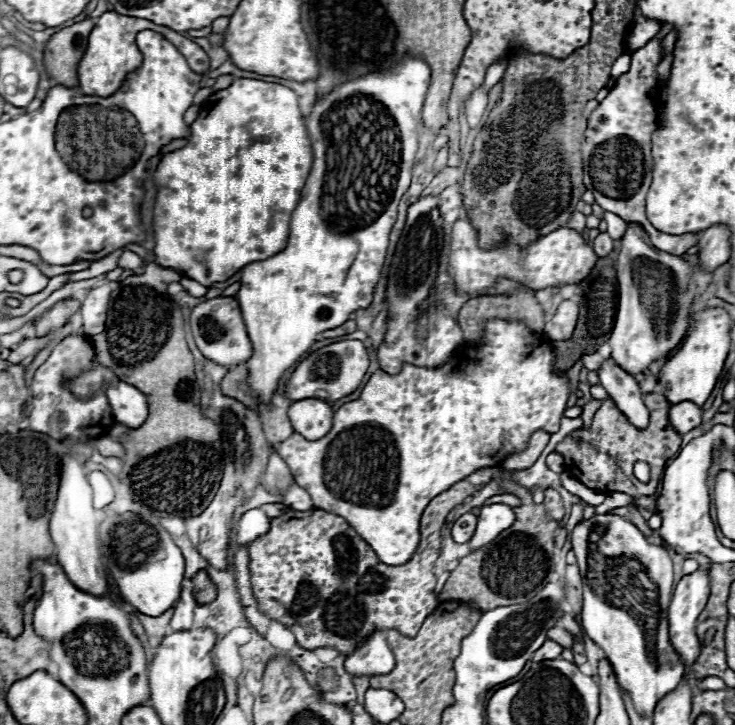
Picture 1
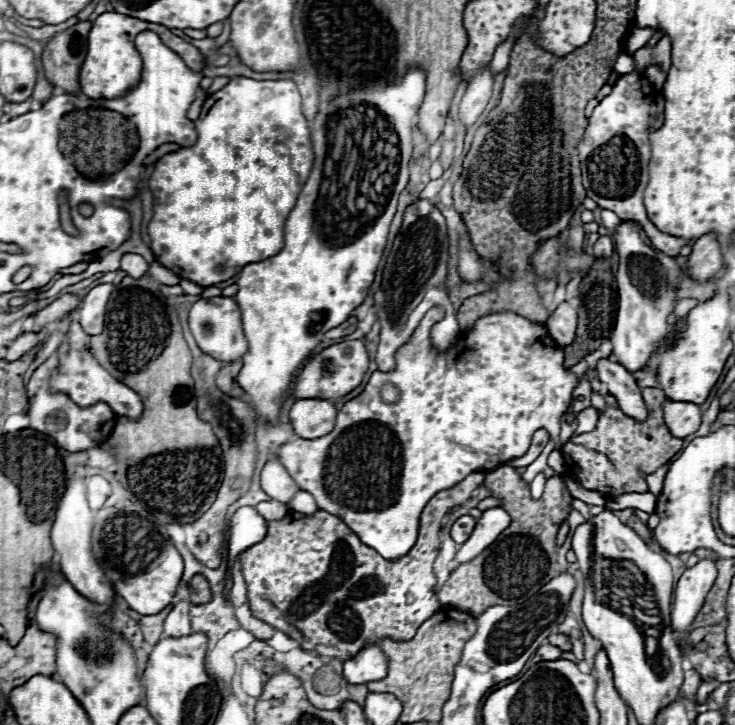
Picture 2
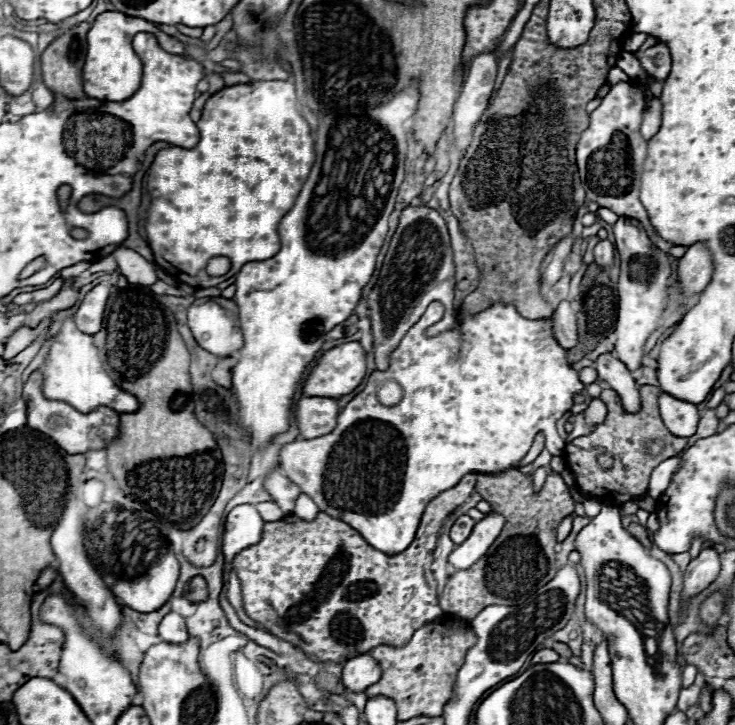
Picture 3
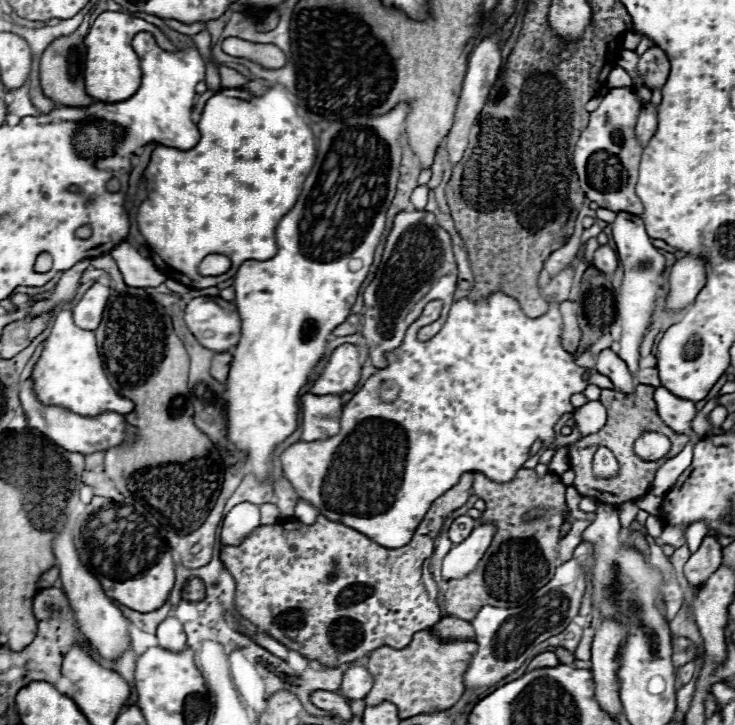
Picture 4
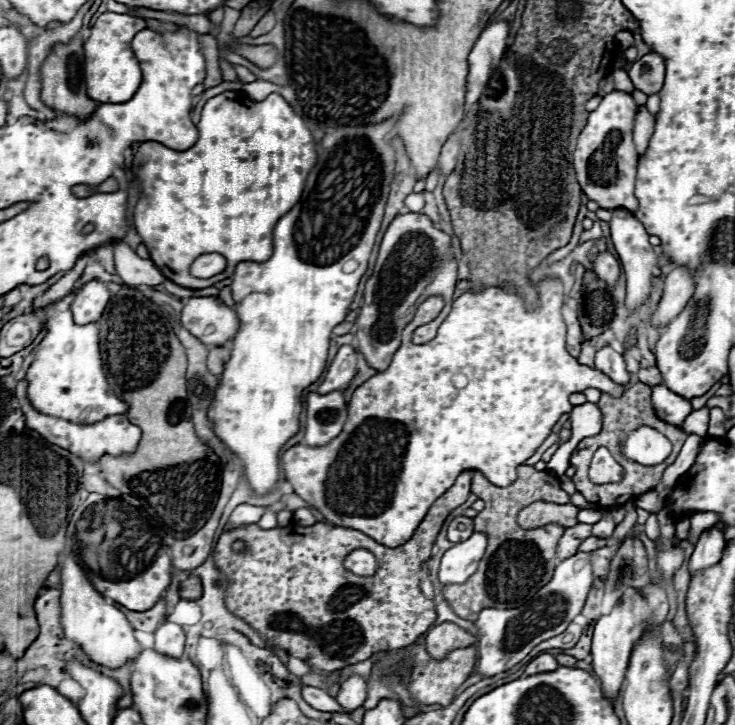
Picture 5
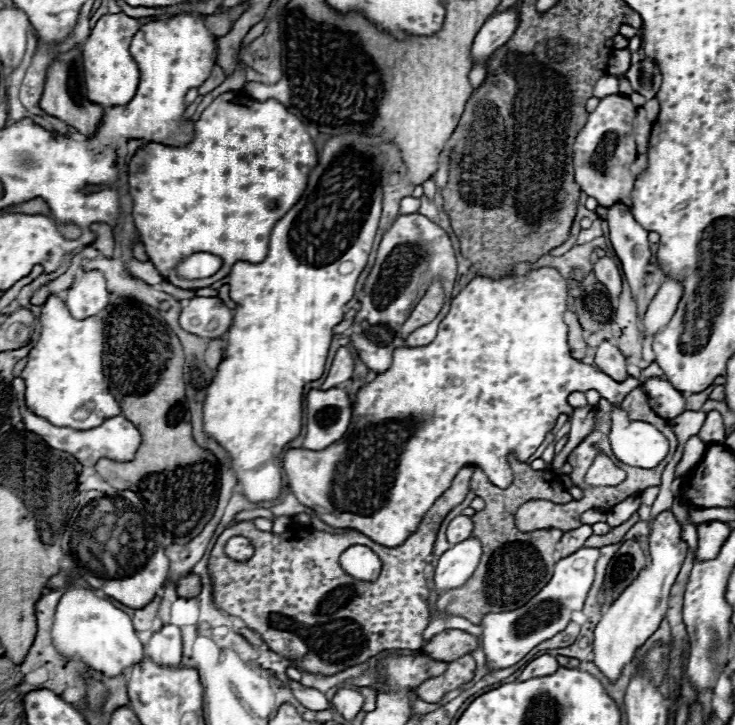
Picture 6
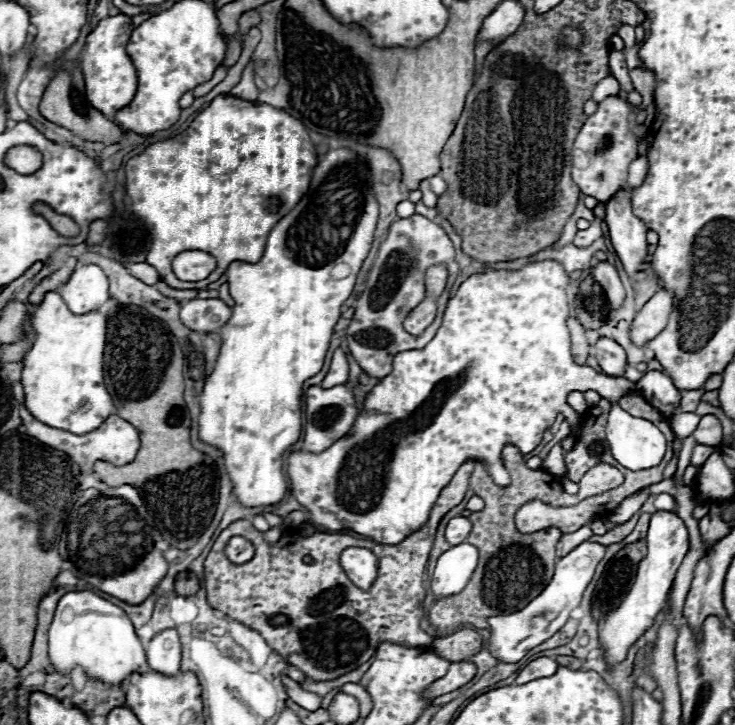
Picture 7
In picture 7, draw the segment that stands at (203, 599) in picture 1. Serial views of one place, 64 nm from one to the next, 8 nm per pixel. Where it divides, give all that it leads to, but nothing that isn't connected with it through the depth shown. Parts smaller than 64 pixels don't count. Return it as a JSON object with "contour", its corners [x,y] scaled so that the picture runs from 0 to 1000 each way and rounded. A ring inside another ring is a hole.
{"contour":[[[253,786],[253,789],[245,789],[239,794],[239,803],[237,803],[239,819],[245,819],[245,822],[261,822],[261,819],[269,817],[269,811],[272,811],[272,803],[269,803],[264,789]]]}

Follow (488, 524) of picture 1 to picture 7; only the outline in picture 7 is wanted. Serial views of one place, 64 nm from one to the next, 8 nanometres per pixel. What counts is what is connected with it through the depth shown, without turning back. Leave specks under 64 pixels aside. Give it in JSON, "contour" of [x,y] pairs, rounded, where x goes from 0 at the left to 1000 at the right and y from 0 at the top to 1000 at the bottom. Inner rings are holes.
{"contour":[[[629,748],[607,759],[593,778],[588,794],[588,819],[593,828],[629,817],[650,778],[650,756]]]}

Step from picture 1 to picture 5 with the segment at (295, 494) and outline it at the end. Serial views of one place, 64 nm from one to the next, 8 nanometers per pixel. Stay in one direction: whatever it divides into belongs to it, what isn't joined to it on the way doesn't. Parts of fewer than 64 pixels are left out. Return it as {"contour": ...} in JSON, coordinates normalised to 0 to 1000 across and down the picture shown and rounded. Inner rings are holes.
{"contour":[[[408,701],[400,706],[400,717],[408,723],[408,726],[424,726],[430,720],[427,714],[427,706],[422,701]]]}

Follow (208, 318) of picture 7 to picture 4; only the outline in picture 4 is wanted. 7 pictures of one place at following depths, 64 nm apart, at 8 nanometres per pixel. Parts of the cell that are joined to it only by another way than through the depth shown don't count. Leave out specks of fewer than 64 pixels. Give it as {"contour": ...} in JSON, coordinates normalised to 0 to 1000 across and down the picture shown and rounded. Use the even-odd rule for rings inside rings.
{"contour":[[[272,408],[256,417],[250,444],[267,469],[291,486],[307,486],[327,469],[327,436],[318,419],[297,408]]]}

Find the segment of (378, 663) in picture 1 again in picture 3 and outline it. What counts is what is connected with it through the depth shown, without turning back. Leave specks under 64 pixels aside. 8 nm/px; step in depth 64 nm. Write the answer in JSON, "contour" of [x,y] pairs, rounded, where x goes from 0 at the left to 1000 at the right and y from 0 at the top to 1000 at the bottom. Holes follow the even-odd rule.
{"contour":[[[490,902],[468,916],[465,943],[476,954],[495,954],[517,938],[517,921],[503,902]]]}

